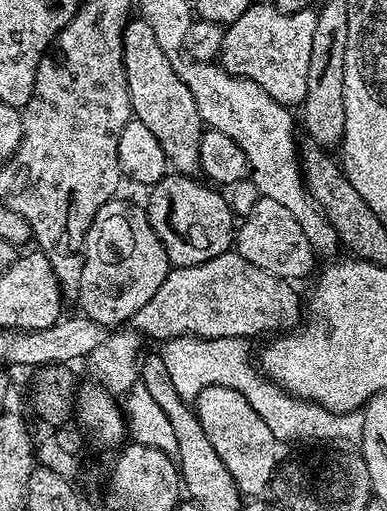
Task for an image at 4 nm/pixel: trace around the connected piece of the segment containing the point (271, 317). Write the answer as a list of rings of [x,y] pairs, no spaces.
[[[232,249],[223,254],[219,254],[217,257],[210,258],[209,261],[202,262],[201,265],[175,267],[168,271],[165,281],[163,281],[160,288],[153,293],[153,297],[137,311],[131,320],[131,325],[132,328],[142,336],[149,339],[150,337],[159,339],[158,342],[161,343],[183,335],[192,335],[195,338],[203,339],[253,339],[253,336],[263,331],[275,331],[271,333],[287,331],[294,328],[300,322],[303,315],[303,304],[301,305],[301,299],[294,287],[296,286],[290,280],[279,278],[275,274],[267,273],[265,270],[257,268],[257,265],[253,265],[251,261],[246,260],[245,257],[241,257],[238,251]]]

